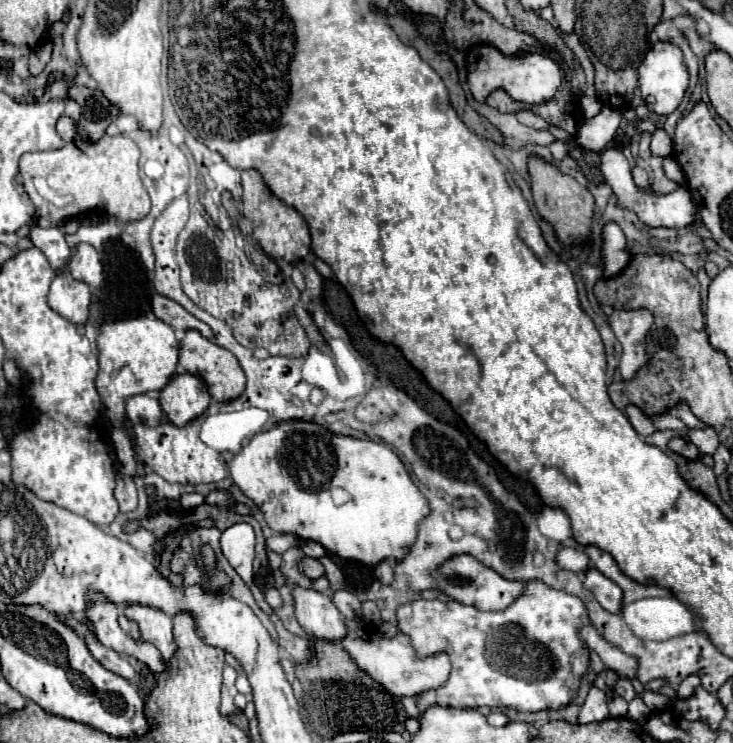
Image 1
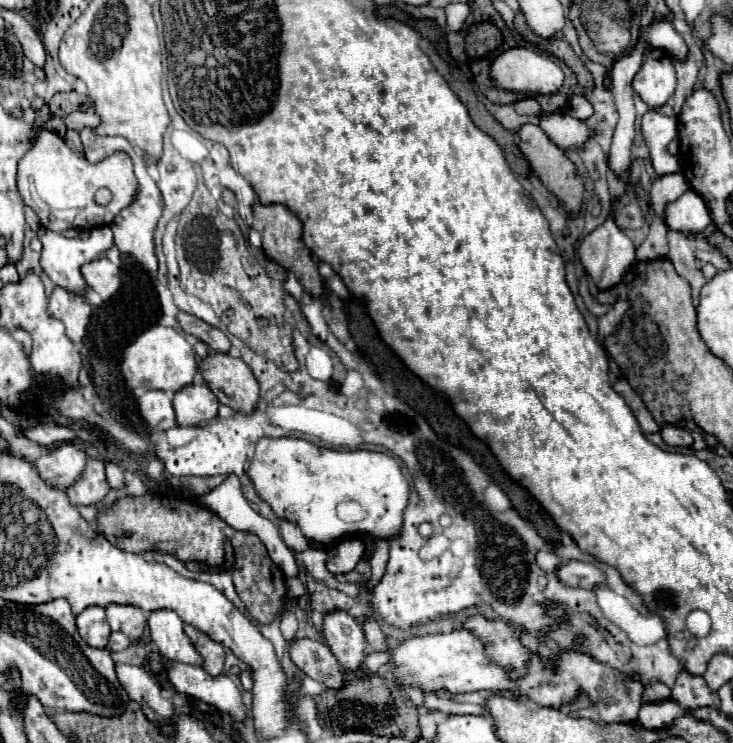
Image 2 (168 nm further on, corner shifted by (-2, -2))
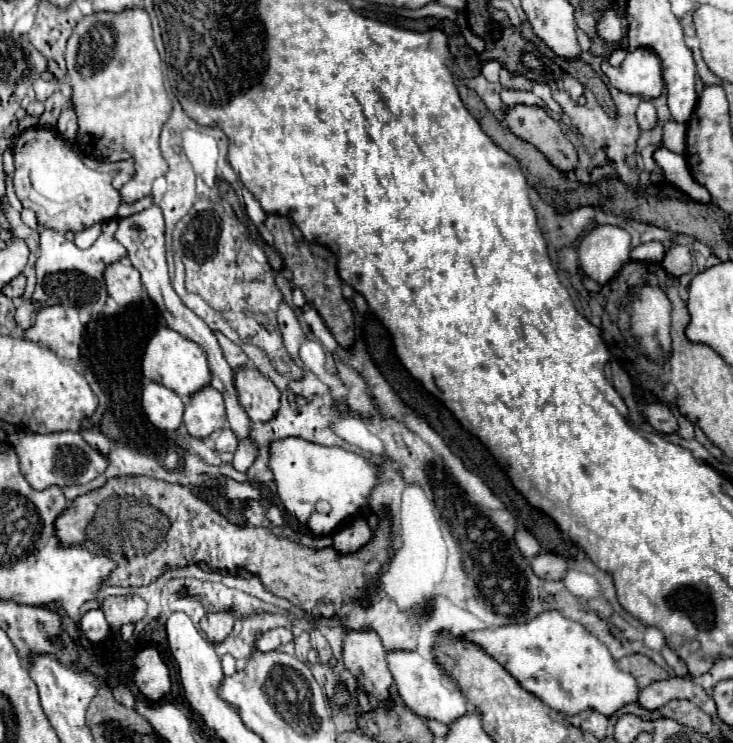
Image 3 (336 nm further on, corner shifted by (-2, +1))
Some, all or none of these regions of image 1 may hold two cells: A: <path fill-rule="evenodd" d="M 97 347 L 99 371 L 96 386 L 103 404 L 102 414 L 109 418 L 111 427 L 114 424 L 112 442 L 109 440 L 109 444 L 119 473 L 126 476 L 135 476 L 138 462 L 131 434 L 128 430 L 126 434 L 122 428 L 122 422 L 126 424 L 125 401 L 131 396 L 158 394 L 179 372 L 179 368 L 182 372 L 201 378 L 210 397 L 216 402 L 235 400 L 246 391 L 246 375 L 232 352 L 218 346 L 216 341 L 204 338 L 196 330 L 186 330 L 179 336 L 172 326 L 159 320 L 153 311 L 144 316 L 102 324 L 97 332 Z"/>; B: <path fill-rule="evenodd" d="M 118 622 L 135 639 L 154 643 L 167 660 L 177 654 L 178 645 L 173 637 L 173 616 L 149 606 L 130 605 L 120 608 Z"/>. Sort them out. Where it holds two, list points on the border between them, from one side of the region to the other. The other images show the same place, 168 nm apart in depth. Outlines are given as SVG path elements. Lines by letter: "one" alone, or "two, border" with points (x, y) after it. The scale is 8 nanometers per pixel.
A: two, border (180, 336), (178, 339), (179, 367)
B: two, border (120, 612), (137, 624), (140, 637)

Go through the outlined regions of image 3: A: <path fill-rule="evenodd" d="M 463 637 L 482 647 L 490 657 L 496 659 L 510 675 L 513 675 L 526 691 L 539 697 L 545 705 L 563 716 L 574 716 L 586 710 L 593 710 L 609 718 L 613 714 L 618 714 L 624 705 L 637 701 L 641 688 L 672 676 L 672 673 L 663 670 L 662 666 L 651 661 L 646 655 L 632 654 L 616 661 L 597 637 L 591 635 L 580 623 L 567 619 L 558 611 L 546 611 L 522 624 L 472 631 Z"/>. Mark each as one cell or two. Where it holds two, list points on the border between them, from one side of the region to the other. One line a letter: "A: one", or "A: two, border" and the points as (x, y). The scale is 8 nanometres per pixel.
A: two, border (618, 661), (617, 664), (635, 679), (636, 684), (640, 688)

